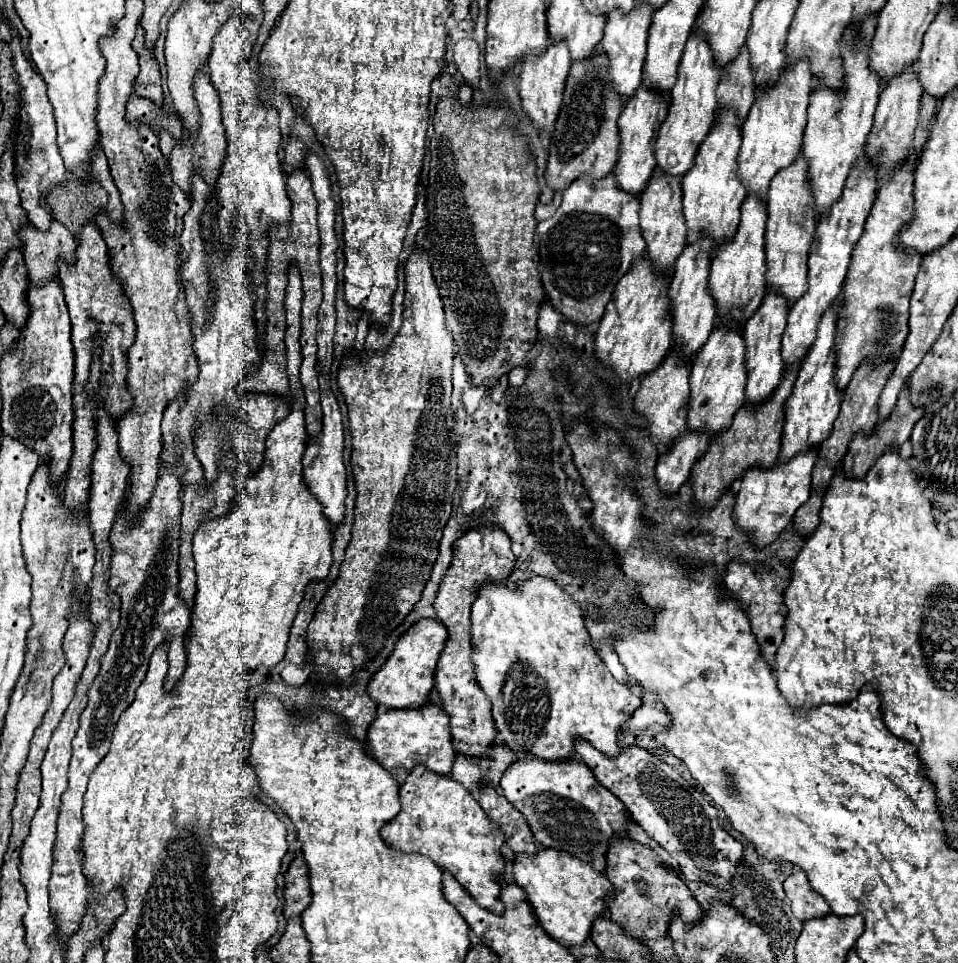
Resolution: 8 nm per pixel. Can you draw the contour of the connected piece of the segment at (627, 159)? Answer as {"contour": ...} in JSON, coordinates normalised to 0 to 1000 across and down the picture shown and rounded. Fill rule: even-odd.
{"contour":[[[667,90],[667,99],[663,99],[663,103],[659,103],[659,107],[654,107],[654,111],[650,113],[650,117],[646,121],[648,148],[646,148],[646,165],[644,165],[640,180],[642,180],[644,194],[648,198],[659,200],[661,205],[667,205],[673,198],[677,186],[682,184],[682,178],[686,171],[684,163],[682,163],[682,151],[684,151],[688,132],[696,119],[698,105],[700,103],[696,97],[684,97],[680,92]]]}

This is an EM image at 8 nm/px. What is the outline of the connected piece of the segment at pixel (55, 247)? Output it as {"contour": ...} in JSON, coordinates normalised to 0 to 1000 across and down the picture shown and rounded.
{"contour":[[[53,229],[49,242],[28,234],[22,238],[22,248],[28,288],[37,298],[45,298],[57,288],[62,290],[59,271],[78,273],[78,248],[62,229]]]}

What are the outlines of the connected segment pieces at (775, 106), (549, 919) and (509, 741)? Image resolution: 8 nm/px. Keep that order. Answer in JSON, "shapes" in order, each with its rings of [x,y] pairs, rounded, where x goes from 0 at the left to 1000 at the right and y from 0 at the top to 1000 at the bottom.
{"shapes":[[[[834,65],[834,70],[826,74],[826,78],[815,76],[813,86],[809,90],[801,94],[790,94],[790,103],[782,115],[780,128],[776,130],[776,148],[769,163],[771,188],[776,190],[780,202],[788,200],[796,211],[801,211],[803,188],[813,175],[819,175],[830,169],[836,157],[847,92],[847,74],[842,74],[842,65]]],[[[565,882],[558,888],[540,888],[535,907],[540,919],[550,925],[552,938],[567,965],[588,983],[611,981],[619,956],[632,946],[632,934],[640,931],[640,919],[629,907],[586,884]]],[[[569,599],[552,601],[538,614],[529,612],[525,605],[510,605],[500,614],[498,624],[494,626],[492,647],[496,707],[515,732],[515,749],[523,763],[519,765],[519,774],[529,774],[540,788],[556,782],[567,790],[590,790],[600,784],[598,767],[609,767],[634,786],[646,784],[644,763],[669,732],[669,724],[648,711],[623,682],[611,653],[606,630],[594,616]]]]}

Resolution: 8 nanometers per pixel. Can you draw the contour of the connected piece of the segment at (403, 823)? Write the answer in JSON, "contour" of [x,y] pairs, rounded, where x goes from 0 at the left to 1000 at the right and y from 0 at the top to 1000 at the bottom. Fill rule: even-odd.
{"contour":[[[435,794],[416,819],[419,842],[400,861],[400,873],[419,886],[437,886],[448,890],[458,902],[469,904],[485,925],[508,946],[525,950],[527,942],[521,934],[525,915],[525,865],[513,855],[502,836],[479,813],[469,807],[454,805]]]}

